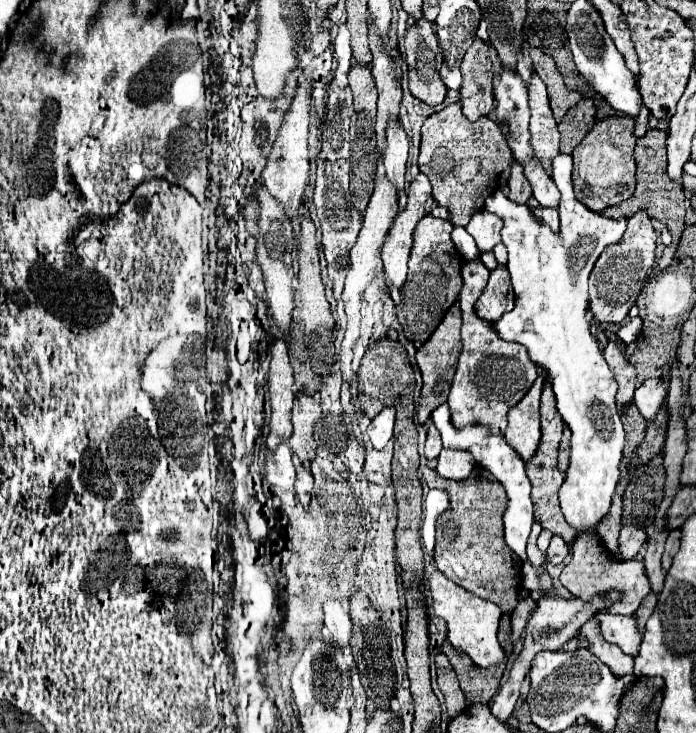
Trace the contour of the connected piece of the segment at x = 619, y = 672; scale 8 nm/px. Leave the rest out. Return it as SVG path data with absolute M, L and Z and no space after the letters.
M588 619L588 623L580 629L578 639L586 639L588 641L588 651L594 653L598 659L602 659L614 675L622 677L624 675L633 674L634 659L626 655L620 647L608 643L602 633L600 633L600 625L596 623L596 619Z

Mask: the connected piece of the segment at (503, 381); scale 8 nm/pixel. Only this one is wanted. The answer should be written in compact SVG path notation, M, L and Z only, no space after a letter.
M464 261L462 263L462 291L460 291L460 307L462 307L462 355L458 359L458 369L452 379L452 389L448 395L448 405L452 403L452 425L456 429L464 429L466 425L484 425L492 435L504 435L506 431L506 415L508 411L528 393L534 379L538 377L536 365L530 361L530 355L524 345L504 341L490 321L480 319L474 313L474 303L488 281L488 269L482 261Z

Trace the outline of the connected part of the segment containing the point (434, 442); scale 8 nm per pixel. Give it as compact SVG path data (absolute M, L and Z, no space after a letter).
M428 425L428 439L426 439L424 455L428 461L434 461L434 459L438 459L440 451L442 451L442 437L434 425Z

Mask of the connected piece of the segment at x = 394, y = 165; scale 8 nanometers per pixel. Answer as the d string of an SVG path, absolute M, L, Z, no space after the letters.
M398 121L390 123L390 127L386 131L386 139L388 139L388 145L386 145L384 157L382 157L384 167L386 167L386 177L400 193L400 191L404 191L404 185L406 185L406 159L408 159L410 141Z

